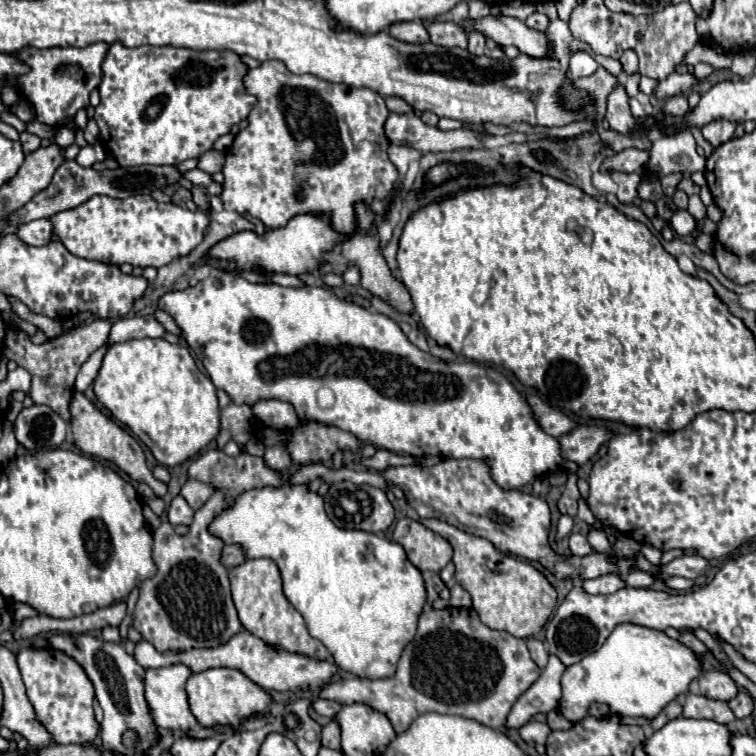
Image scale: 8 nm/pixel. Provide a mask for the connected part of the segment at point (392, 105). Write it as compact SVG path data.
M388 97L386 99L386 107L392 111L392 113L412 113L414 109L400 97Z

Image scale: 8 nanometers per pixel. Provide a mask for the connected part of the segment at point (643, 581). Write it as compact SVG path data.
M632 569L624 581L630 585L630 587L650 587L654 583L654 577L644 573L644 571L638 571L638 569Z

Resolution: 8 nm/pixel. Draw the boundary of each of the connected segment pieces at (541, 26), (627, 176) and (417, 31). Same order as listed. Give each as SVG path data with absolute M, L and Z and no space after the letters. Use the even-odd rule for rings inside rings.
M532 13L532 15L526 19L526 25L528 25L528 27L534 27L534 29L538 29L538 31L546 31L548 25L550 25L550 19L548 19L548 15L544 15L544 13Z
M610 171L612 181L618 185L618 201L624 205L638 205L638 185L642 181L640 173L622 173L622 171Z
M408 21L408 23L394 23L390 27L390 35L394 39L400 39L404 43L428 43L430 35L426 27L420 21Z

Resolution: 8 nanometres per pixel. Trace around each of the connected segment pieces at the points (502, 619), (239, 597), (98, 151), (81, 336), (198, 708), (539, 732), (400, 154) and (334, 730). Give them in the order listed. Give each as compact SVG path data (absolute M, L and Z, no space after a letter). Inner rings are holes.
M422 519L422 523L450 541L454 551L454 582L460 583L470 593L472 607L482 623L486 623L490 629L506 631L522 639L536 635L544 627L556 609L556 591L538 569L527 561L496 551L490 541L468 535L444 521Z
M248 559L240 567L232 567L228 573L230 573L230 585L232 585L232 599L234 599L240 623L250 633L264 639L268 645L276 645L290 653L302 653L322 661L330 659L328 649L318 639L310 637L304 617L284 597L280 573L272 559Z
M88 145L88 147L80 149L76 161L78 161L82 167L90 167L90 165L96 163L96 161L104 161L104 147L102 147L102 145Z
M94 319L92 323L74 327L68 333L48 339L42 345L34 345L30 341L30 337L24 335L20 329L8 331L6 341L4 341L4 355L32 373L32 389L30 389L32 401L52 407L64 421L68 421L70 419L68 403L70 403L72 391L74 391L74 377L76 377L80 365L90 357L90 353L94 353L96 349L100 349L106 343L110 327L112 327L112 323L108 319Z
M206 669L200 673L192 673L186 681L186 695L190 703L190 711L196 717L198 725L214 727L214 725L240 725L248 721L252 715L266 715L270 709L270 695L250 681L244 673L236 669Z
M528 721L522 729L520 729L520 737L526 743L544 743L546 737L550 733L550 727L546 723L538 723L538 721Z
M390 145L388 147L388 157L394 163L394 167L398 169L400 179L404 179L408 165L412 161L418 161L422 157L422 153L416 151L416 149L412 149L412 147L404 147L404 145Z
M336 721L322 727L322 745L328 749L340 749L340 727Z

